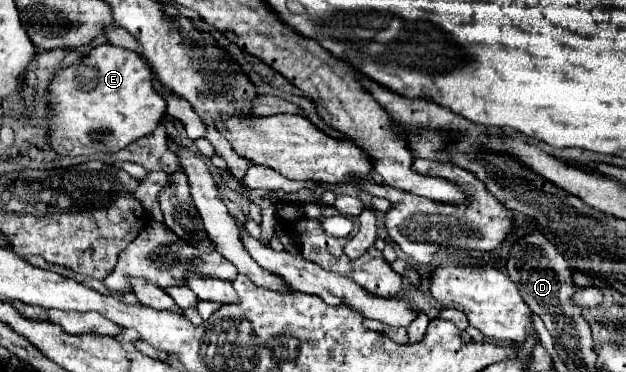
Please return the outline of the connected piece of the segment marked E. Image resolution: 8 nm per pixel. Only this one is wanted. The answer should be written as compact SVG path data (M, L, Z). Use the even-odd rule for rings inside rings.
M110 43L94 47L80 63L70 65L54 75L50 83L50 143L60 155L94 155L116 153L128 143L150 135L166 115L166 99L154 87L154 73L148 63L134 51L114 47ZM86 83L92 83L88 89Z

